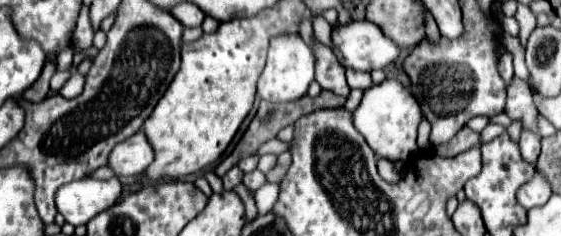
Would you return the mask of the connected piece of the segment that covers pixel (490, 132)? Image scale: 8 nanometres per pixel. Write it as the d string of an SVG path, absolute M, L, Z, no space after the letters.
M490 123L481 133L481 144L493 140L495 137L502 135L505 128L499 124Z

